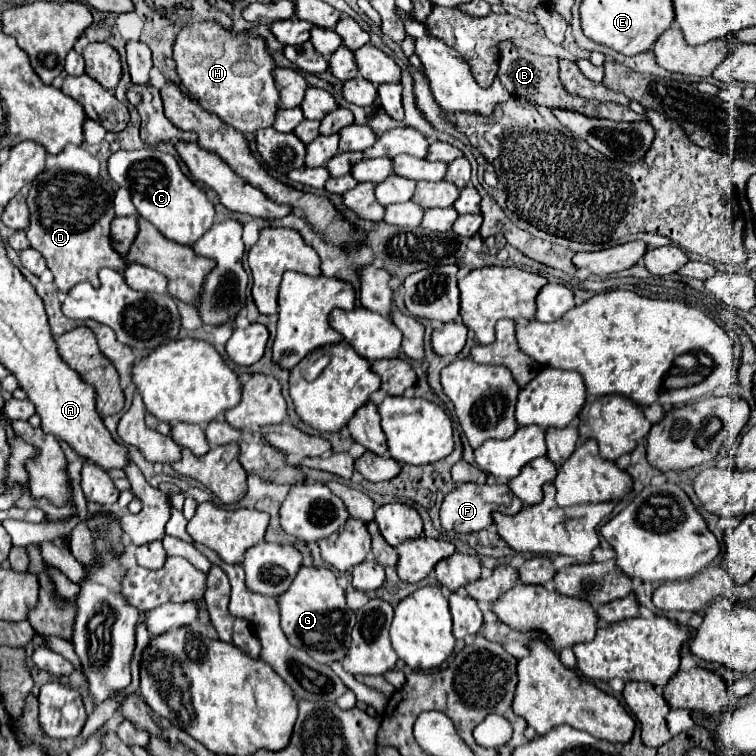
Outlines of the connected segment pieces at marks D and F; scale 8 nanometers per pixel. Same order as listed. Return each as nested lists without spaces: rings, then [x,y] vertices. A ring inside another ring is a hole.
[[[52,168],[34,180],[28,194],[28,240],[30,246],[46,258],[46,264],[54,274],[54,284],[60,292],[68,292],[78,282],[98,286],[98,270],[104,268],[104,264],[116,272],[126,270],[122,256],[110,244],[110,222],[114,220],[112,196],[114,190],[108,182],[88,174],[54,172]],[[72,208],[80,208],[80,212],[72,214]]]
[[[462,484],[456,490],[452,490],[440,508],[440,522],[444,530],[454,530],[454,532],[480,532],[486,530],[492,524],[492,512],[502,512],[502,514],[518,514],[522,510],[522,502],[518,496],[506,486],[488,486],[488,484]]]

